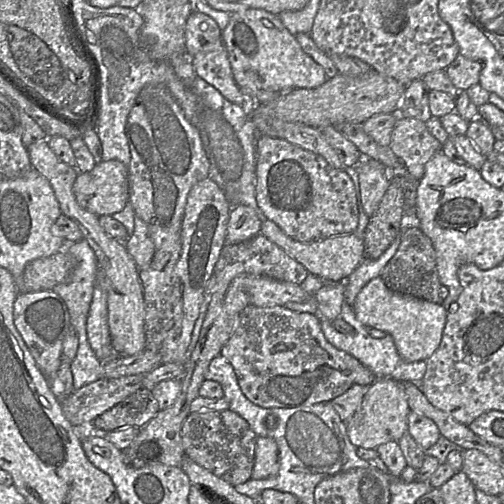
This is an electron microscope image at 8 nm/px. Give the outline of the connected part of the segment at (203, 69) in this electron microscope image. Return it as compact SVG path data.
M224 43L213 51L199 52L190 60L196 75L215 87L230 102L247 109L256 103L236 84Z

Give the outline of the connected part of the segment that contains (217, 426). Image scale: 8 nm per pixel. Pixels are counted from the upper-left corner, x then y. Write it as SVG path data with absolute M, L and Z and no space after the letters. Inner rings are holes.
M229 409L190 413L181 428L185 455L233 486L251 479L257 438L248 422Z

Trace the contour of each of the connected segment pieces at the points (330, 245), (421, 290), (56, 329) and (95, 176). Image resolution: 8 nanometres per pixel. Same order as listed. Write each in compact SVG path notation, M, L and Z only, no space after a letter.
M269 220L262 222L260 234L278 245L290 257L302 264L310 274L327 282L344 282L365 258L364 238L355 234L346 234L311 243L304 243L292 239L278 225Z
M409 225L401 232L401 243L379 277L392 291L436 304L442 304L448 295L438 276L433 243L417 225Z
M42 290L17 296L13 306L14 324L33 356L38 368L47 377L55 377L62 364L62 349L72 330L70 314L63 299L54 290Z
M118 160L101 161L91 171L77 176L73 193L82 208L97 216L111 216L120 212L129 202L128 167Z

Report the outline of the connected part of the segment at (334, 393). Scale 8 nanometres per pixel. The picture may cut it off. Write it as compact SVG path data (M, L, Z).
M249 304L221 353L233 366L243 394L263 408L294 408L329 402L354 385L372 385L379 377L325 338L320 320L284 306Z

